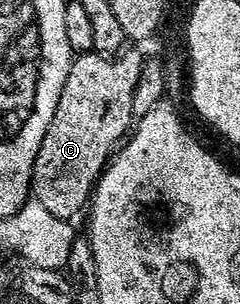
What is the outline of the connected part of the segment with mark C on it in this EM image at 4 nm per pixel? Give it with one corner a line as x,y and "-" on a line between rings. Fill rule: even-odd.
120,50
114,57
107,53
79,53
71,60
69,77
65,77
53,121
49,121
49,129
41,141
41,149
37,151
37,161
31,174
31,195
38,203
45,205
45,209
49,209
53,217
71,221
82,207
84,210
88,206
99,176
103,174
117,144
132,126
133,93
141,77
145,59
137,52
127,50

